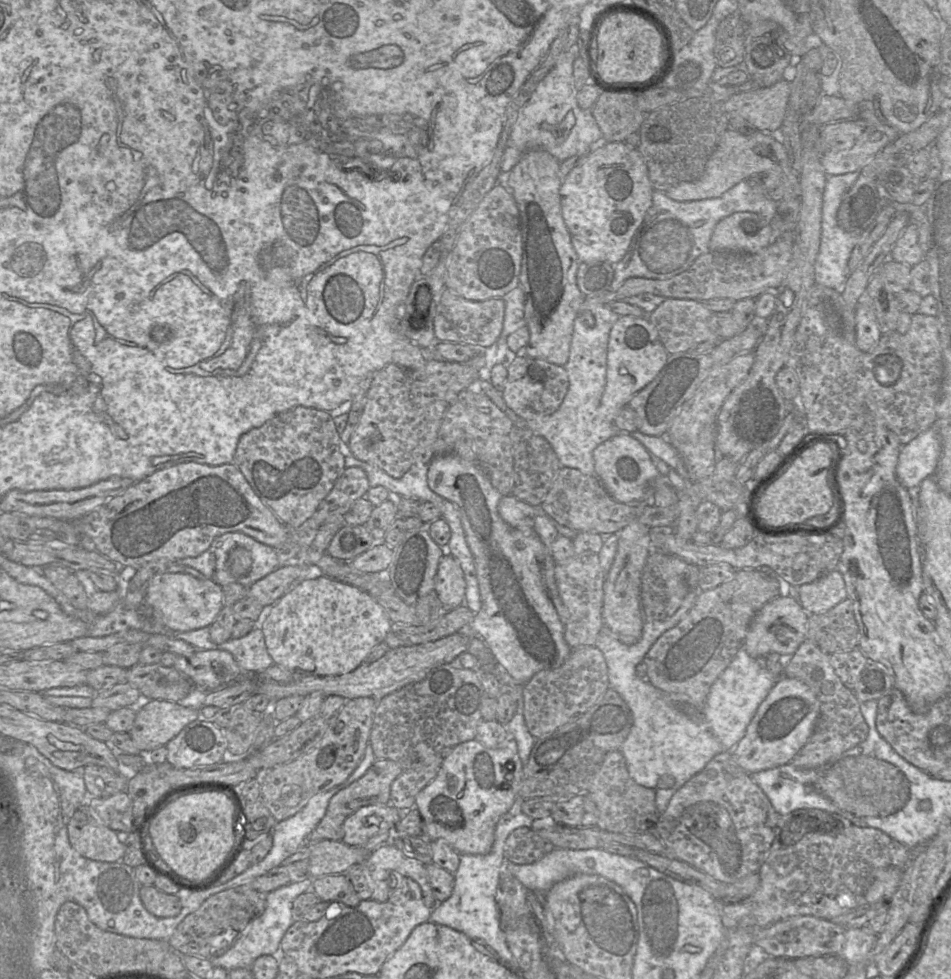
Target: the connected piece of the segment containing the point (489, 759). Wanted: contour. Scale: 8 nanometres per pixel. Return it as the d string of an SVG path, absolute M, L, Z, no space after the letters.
M514 738L499 749L491 749L477 740L469 740L455 746L444 758L436 777L416 796L415 808L423 820L422 836L432 842L445 840L459 854L488 854L494 843L494 833L500 817L510 810L518 797L523 777L523 764Z

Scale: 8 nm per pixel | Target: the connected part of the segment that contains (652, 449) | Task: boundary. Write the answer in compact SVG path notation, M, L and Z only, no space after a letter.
M639 431L631 432L628 435L637 440L652 457L662 460L670 469L676 471L680 477L688 479L683 460L665 437L648 436Z

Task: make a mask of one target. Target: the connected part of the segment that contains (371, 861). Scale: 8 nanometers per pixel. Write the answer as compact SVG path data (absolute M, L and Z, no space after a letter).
M392 843L378 846L367 856L363 865L367 885L372 892L372 900L386 902L389 899L391 889L388 885L388 877L391 872L398 872L419 884L427 907L433 910L441 903L433 894L426 865L407 856Z

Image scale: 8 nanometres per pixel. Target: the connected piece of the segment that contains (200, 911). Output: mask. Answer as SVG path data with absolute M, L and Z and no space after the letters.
M240 885L218 892L194 912L187 915L169 938L170 945L181 954L205 959L222 955L253 919L262 915L266 908L267 893Z

